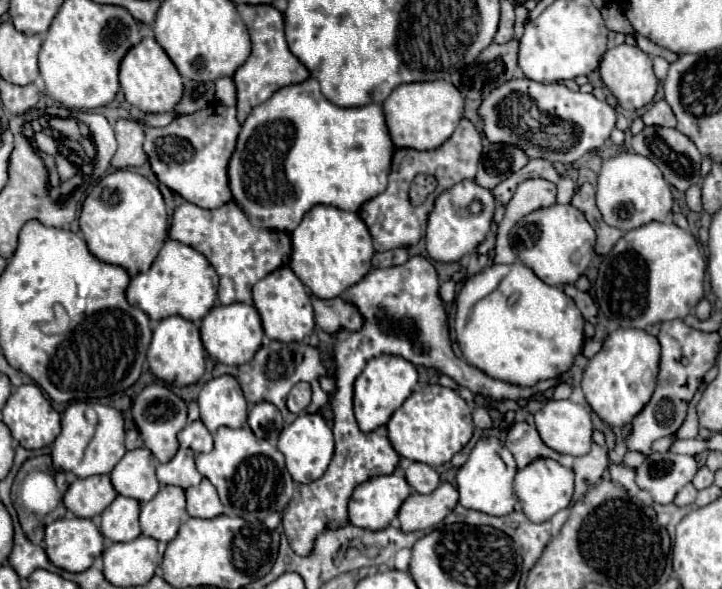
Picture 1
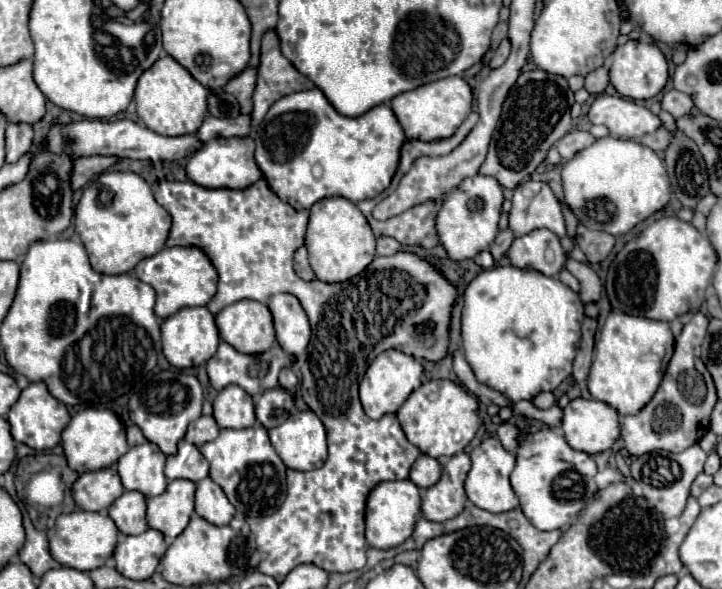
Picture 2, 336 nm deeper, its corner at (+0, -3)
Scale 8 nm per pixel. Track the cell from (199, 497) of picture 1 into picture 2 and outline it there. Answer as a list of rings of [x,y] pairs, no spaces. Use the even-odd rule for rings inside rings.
[[[210,478],[200,480],[196,484],[196,514],[208,520],[210,524],[224,526],[234,516],[234,506],[228,502],[226,494],[218,484],[214,484]]]

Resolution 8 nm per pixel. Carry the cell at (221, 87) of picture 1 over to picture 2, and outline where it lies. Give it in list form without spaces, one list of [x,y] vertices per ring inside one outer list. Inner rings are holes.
[[[246,68],[244,72],[240,72],[238,76],[234,76],[226,86],[212,90],[212,93],[230,92],[232,96],[236,96],[236,100],[240,104],[240,114],[250,114],[254,84],[256,84],[256,70]]]

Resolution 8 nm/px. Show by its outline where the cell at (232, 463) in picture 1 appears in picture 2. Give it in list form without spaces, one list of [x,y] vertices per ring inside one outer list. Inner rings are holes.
[[[260,424],[244,430],[220,430],[216,440],[200,446],[200,452],[210,464],[210,478],[224,490],[230,504],[242,516],[266,516],[282,506],[286,498],[286,466]]]

